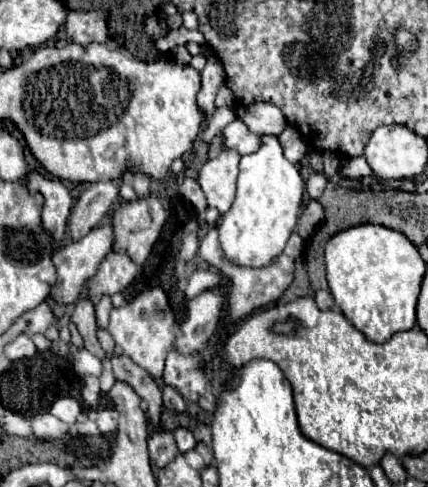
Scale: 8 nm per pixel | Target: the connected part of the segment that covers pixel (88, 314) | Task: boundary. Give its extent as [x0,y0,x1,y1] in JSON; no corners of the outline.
[71,299,107,361]

